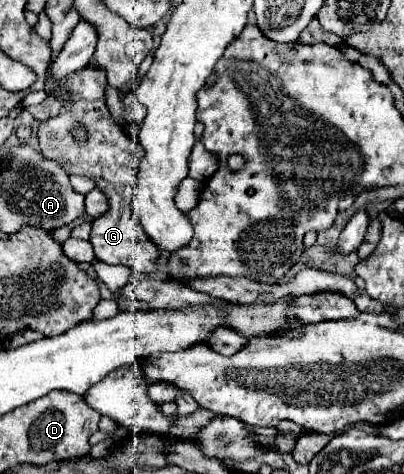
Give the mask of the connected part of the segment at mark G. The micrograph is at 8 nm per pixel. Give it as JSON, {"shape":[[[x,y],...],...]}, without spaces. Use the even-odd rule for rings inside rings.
{"shape":[[[51,65],[45,75],[45,93],[47,95],[61,95],[63,89],[67,89],[63,99],[63,109],[59,115],[49,117],[39,125],[39,149],[45,157],[59,161],[69,175],[85,175],[93,177],[97,181],[97,187],[107,195],[109,199],[109,211],[107,215],[93,221],[91,237],[95,255],[99,261],[109,265],[127,265],[131,273],[135,275],[147,275],[155,273],[159,251],[151,239],[143,233],[139,221],[129,209],[133,189],[137,185],[137,171],[139,161],[143,159],[143,147],[137,139],[129,137],[125,129],[113,121],[107,105],[105,105],[105,87],[107,79],[103,69],[95,69],[91,65],[79,69],[79,73],[71,73],[71,77],[63,77],[59,85],[51,85]],[[75,125],[83,125],[87,129],[87,141],[75,141],[71,131]]]}

